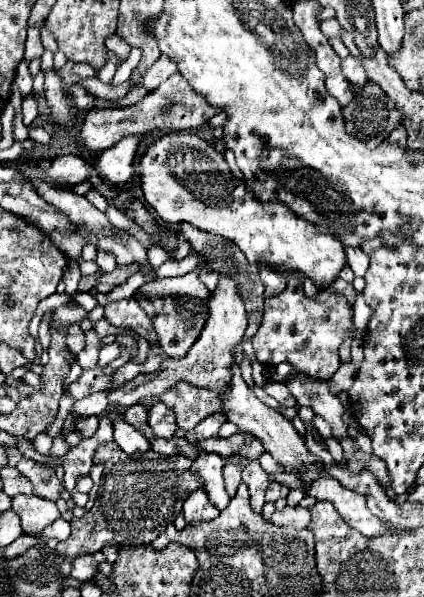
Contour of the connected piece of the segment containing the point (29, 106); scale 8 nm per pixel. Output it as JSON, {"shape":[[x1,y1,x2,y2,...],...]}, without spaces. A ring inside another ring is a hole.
{"shape":[[32,94,22,99,22,116,23,123,27,127,29,127,34,119,38,116,37,99,36,97,34,98]]}

